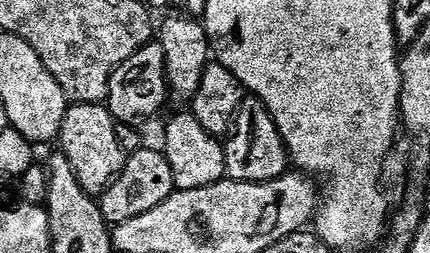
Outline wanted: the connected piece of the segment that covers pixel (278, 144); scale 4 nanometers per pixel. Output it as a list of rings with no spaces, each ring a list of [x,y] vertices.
[[[252,96],[241,105],[234,129],[224,142],[224,169],[233,182],[273,182],[289,173],[290,155],[268,107]]]

